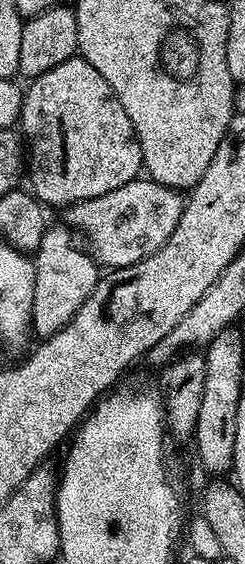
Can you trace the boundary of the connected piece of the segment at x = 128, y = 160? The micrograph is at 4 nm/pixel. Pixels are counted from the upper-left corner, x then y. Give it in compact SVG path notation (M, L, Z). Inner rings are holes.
M76 54L68 62L60 62L60 66L52 66L52 70L33 77L29 84L30 89L27 87L22 97L20 132L24 137L25 147L28 149L28 176L30 172L31 184L29 187L43 205L62 204L61 206L69 206L76 202L84 202L88 198L100 198L100 194L108 194L112 190L116 190L116 186L124 186L128 182L139 179L143 167L138 135L132 130L132 122L128 122L128 114L124 114L124 106L120 106L116 94L112 94L112 86L108 86L108 82L104 82L100 70L95 70L88 61L82 59L81 55Z

